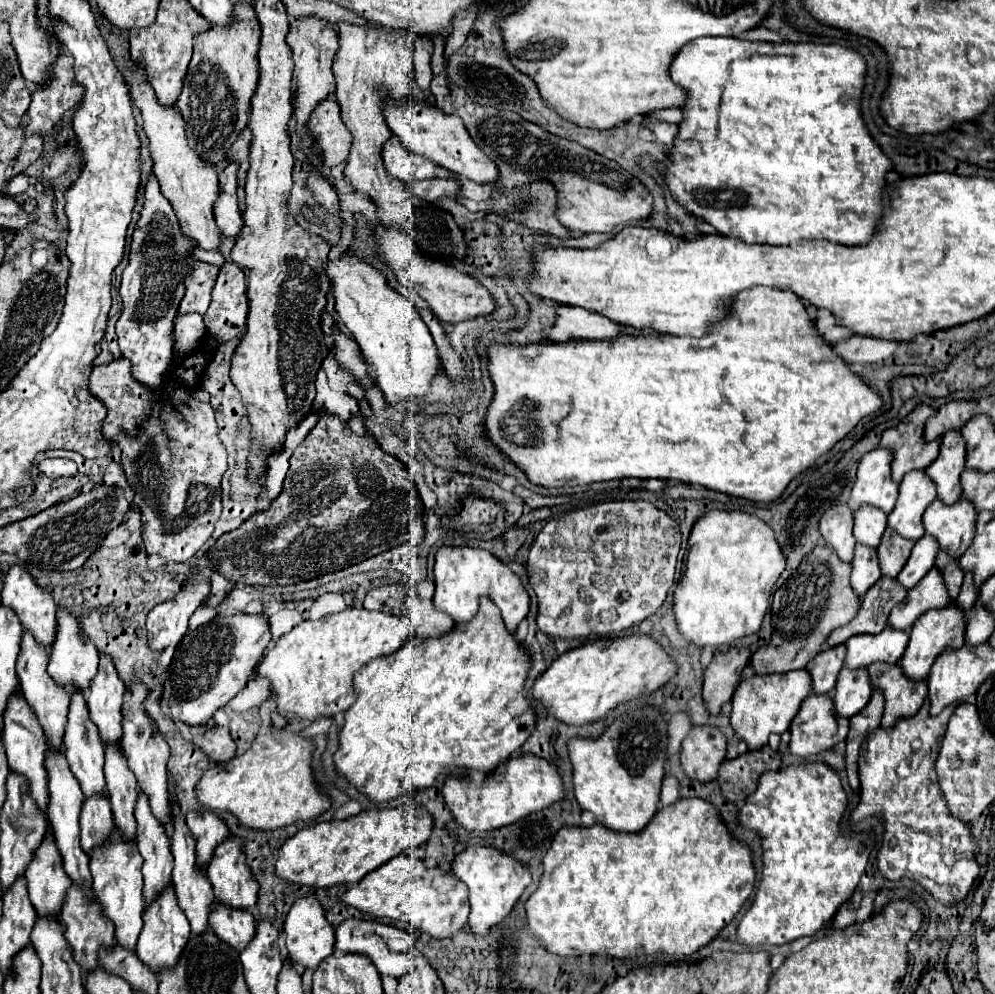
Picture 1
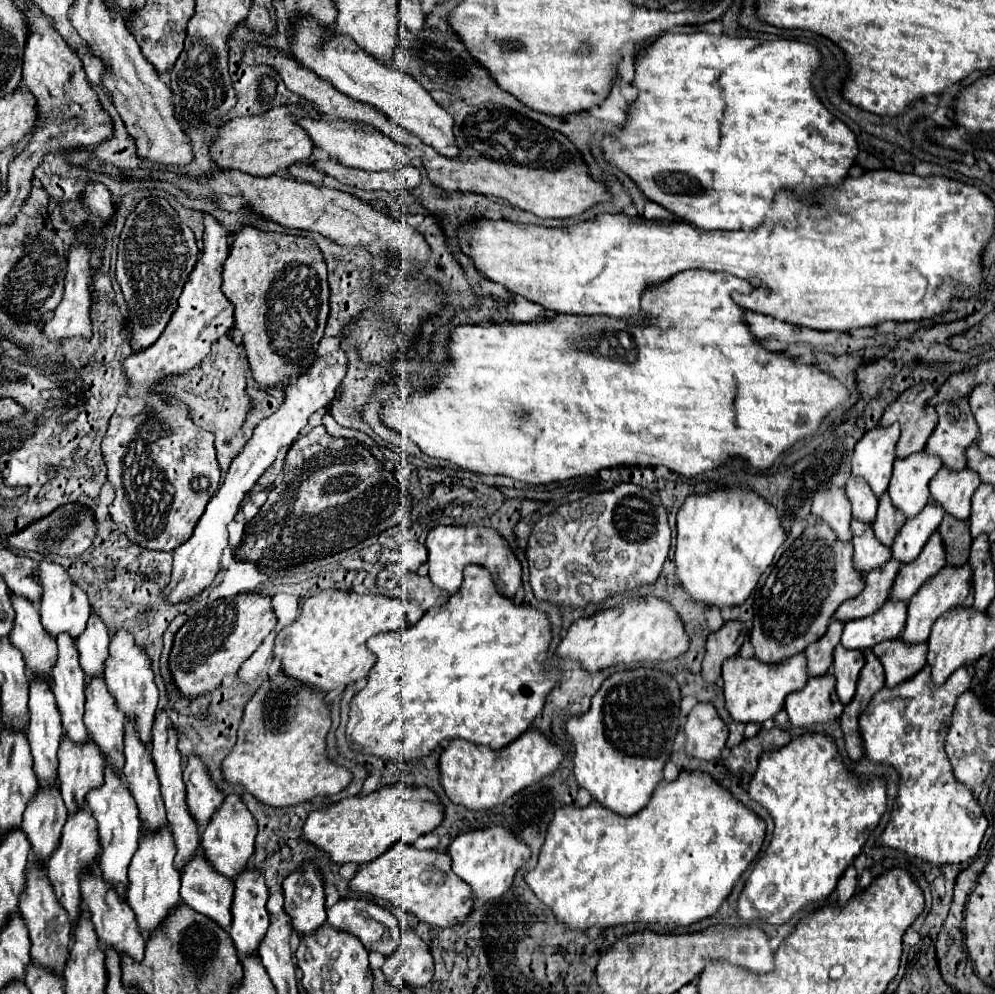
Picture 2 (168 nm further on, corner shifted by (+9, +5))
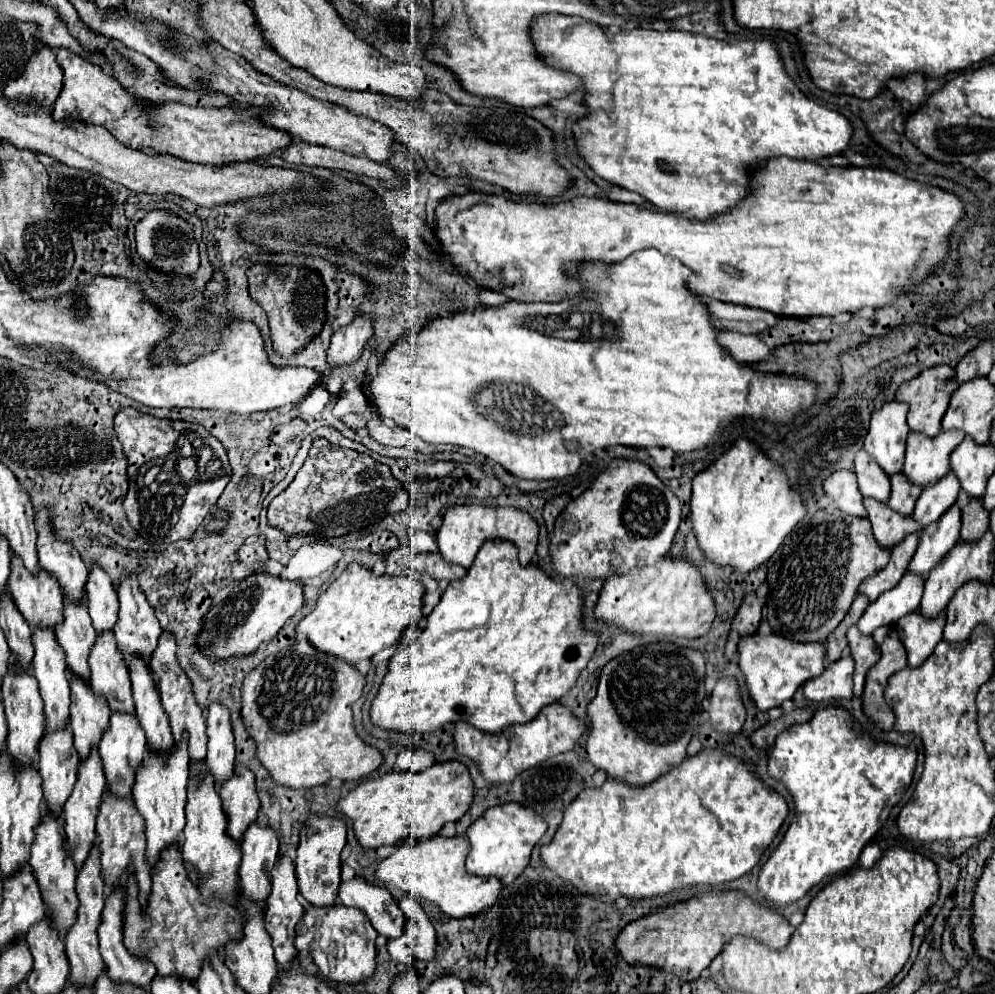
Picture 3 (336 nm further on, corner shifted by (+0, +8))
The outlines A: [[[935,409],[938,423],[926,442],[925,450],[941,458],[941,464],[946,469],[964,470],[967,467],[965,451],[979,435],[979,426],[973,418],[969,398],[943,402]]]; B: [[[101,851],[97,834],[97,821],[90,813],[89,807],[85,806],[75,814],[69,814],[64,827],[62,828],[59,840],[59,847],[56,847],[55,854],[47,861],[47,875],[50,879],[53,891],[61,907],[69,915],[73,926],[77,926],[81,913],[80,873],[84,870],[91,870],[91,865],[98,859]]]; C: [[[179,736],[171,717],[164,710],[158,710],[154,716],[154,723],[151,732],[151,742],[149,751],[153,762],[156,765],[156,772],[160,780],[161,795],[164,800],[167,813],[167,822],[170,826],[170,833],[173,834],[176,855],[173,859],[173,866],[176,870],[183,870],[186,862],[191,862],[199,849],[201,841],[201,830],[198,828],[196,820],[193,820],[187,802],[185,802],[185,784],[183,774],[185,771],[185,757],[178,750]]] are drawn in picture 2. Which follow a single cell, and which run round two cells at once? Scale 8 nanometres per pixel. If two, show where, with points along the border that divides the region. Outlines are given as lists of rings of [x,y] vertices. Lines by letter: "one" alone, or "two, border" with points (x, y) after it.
A: one
B: one
C: one

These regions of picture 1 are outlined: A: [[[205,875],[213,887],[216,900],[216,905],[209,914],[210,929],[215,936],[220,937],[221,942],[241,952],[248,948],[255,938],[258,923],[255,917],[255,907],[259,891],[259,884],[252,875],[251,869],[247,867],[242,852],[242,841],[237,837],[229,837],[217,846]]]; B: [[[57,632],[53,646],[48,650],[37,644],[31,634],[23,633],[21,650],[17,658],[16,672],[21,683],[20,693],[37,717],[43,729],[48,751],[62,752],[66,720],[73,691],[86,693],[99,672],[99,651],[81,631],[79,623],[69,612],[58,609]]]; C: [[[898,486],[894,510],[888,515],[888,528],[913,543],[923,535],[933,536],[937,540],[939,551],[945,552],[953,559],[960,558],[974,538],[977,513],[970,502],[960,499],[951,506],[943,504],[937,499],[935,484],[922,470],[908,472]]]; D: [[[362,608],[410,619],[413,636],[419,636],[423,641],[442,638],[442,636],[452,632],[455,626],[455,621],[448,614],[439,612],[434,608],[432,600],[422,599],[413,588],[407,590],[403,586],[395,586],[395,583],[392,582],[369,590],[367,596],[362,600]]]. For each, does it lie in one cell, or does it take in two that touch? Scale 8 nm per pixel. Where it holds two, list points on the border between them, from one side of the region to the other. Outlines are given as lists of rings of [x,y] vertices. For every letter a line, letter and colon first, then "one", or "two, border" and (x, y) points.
A: two, border (216, 904), (224, 904), (228, 907), (247, 909), (254, 912)
B: two, border (49, 650), (46, 672), (70, 694)
C: two, border (936, 499), (924, 510), (921, 516), (921, 523), (925, 534)
D: one

